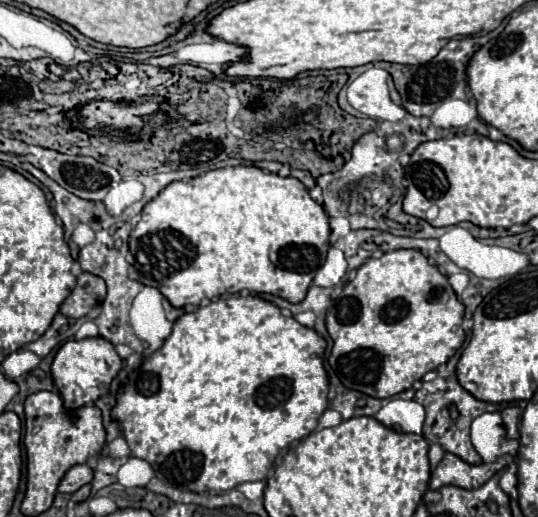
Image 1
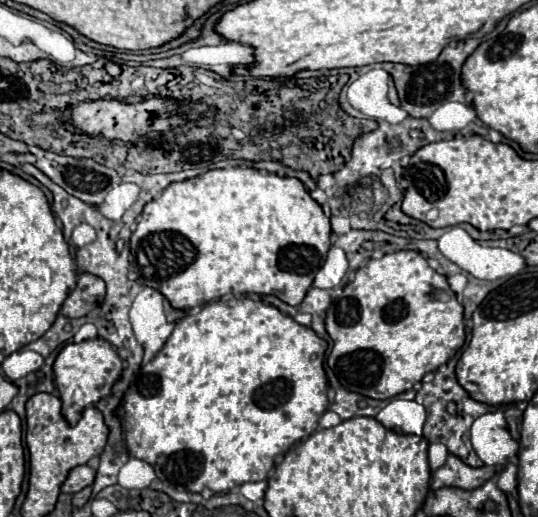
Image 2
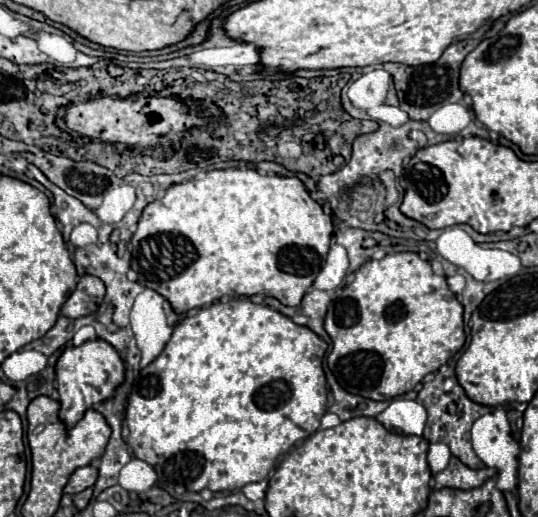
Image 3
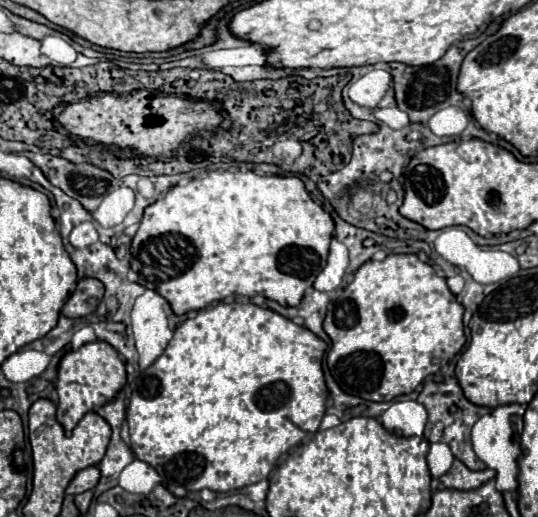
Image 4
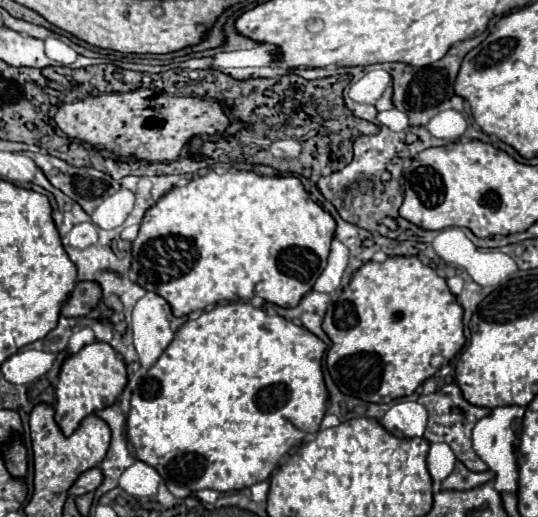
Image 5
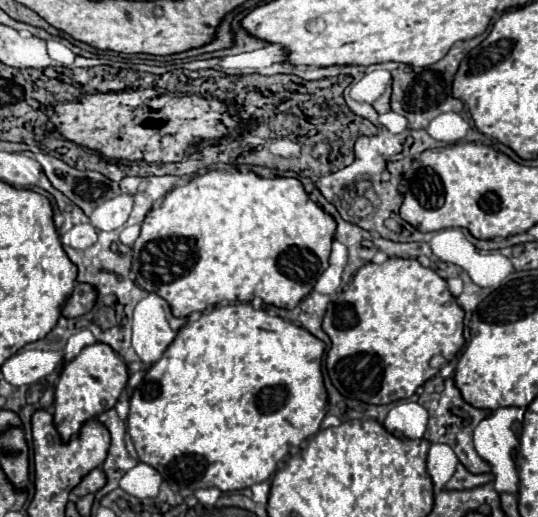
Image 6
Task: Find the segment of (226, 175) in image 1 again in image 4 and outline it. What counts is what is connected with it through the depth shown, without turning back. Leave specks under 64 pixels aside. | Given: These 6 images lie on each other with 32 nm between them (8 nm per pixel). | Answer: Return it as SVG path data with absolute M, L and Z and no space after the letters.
M212 170L208 172L204 178L192 178L186 186L172 186L162 198L158 198L152 206L148 206L144 210L144 218L140 222L140 228L134 236L134 250L130 244L130 252L132 252L132 270L138 274L138 284L158 292L160 296L164 296L174 314L182 316L188 314L192 310L202 310L208 308L214 302L222 302L226 298L238 298L238 296L246 296L252 298L256 294L274 300L282 306L298 306L302 296L306 294L308 288L312 288L316 276L324 270L324 260L328 258L328 248L330 248L330 240L334 234L334 220L328 212L322 210L320 204L316 204L310 194L306 192L304 184L300 178L296 176L258 176L252 170L240 170L240 172L218 172Z

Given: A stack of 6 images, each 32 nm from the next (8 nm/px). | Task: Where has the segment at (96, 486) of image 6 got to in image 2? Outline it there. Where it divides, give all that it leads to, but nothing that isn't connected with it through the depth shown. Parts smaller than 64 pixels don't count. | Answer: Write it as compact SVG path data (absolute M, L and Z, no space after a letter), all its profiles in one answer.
M76 466L76 468L68 474L68 480L62 484L62 492L66 492L66 494L76 494L76 492L80 492L82 488L90 486L94 478L96 478L96 470L94 470L92 466Z

